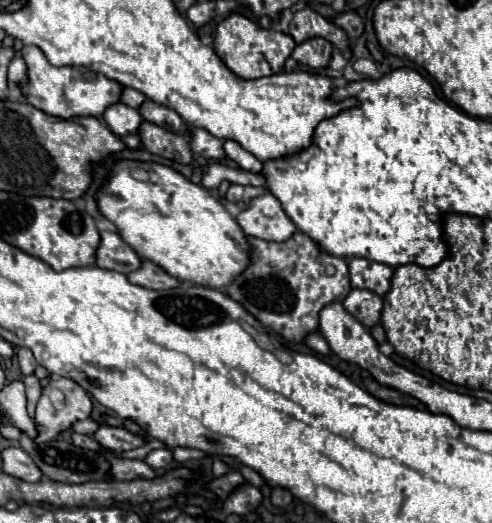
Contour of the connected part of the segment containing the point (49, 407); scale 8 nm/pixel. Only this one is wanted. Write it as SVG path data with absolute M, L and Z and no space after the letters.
M54 377L42 391L42 397L38 401L38 407L36 407L36 415L34 415L34 425L36 425L36 437L34 437L34 443L46 443L54 437L58 437L62 431L70 429L76 421L82 421L82 419L88 419L90 417L90 411L92 411L92 403L90 403L90 397L86 395L86 391L76 385L72 379L64 379L64 377Z

